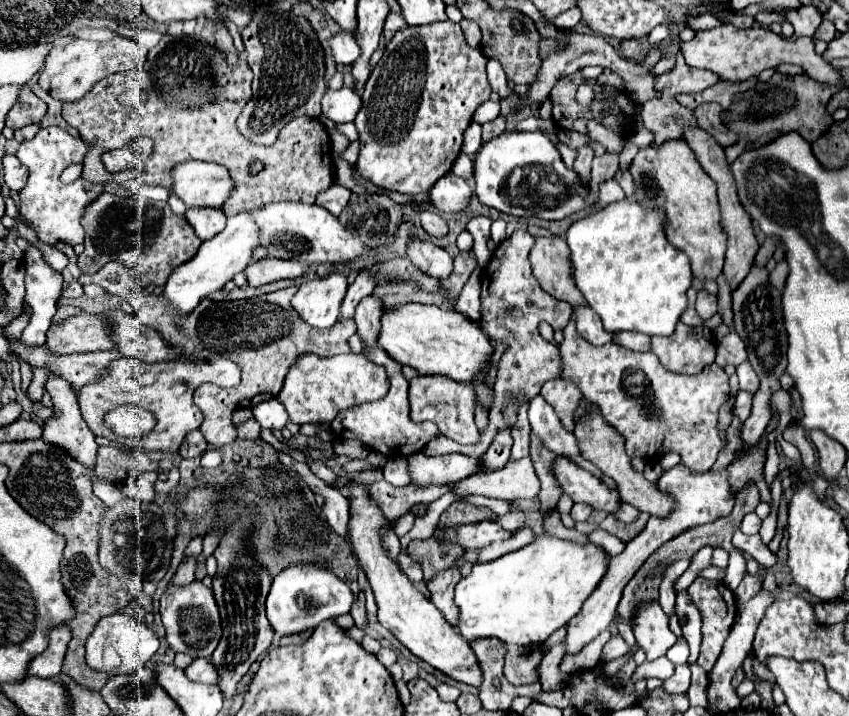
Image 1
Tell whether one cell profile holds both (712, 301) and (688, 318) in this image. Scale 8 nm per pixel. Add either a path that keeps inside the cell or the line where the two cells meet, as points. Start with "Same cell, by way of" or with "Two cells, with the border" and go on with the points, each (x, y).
Two cells, with the border (698, 289), (697, 297), (695, 299), (695, 309), (696, 312), (698, 312), (698, 314), (700, 315), (700, 318), (702, 318), (702, 320), (705, 321)

